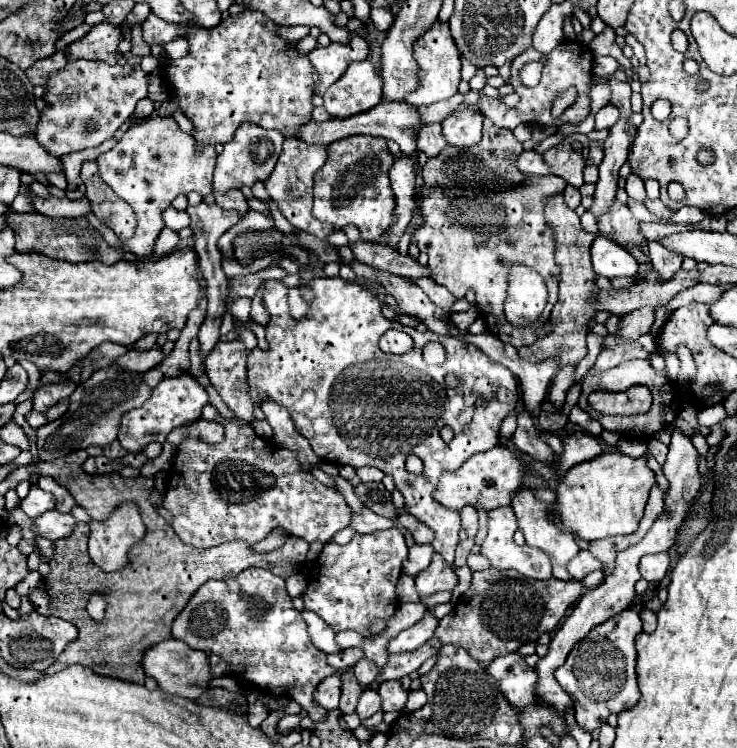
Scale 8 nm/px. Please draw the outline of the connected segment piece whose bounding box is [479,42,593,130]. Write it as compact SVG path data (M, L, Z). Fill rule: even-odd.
M561 42L561 44L559 44L555 50L551 50L547 56L543 56L541 52L537 52L535 48L529 48L529 50L525 50L521 56L517 56L517 58L513 60L513 70L511 70L511 84L515 84L515 86L513 86L515 92L521 94L519 104L517 104L515 108L507 108L507 106L503 104L503 100L493 100L493 98L489 98L489 96L481 96L481 98L479 98L479 110L481 110L483 116L489 118L493 124L497 124L499 128L509 128L509 130L513 130L515 126L519 126L519 124L523 124L523 122L527 122L527 124L533 122L533 124L541 124L541 126L559 126L559 124L563 124L563 122L583 122L583 120L589 116L589 112L591 112L591 100L589 100L591 78L593 78L593 54L591 54L585 46L581 46L581 44L577 44L577 42ZM541 60L545 60L545 66L543 66L539 84L533 86L533 88L525 86L525 84L521 82L521 78L519 78L519 70L521 70L527 62L541 62ZM571 86L575 86L575 88L579 90L577 102L575 102L571 108L567 108L559 118L553 118L553 116L551 116L551 102L553 102L553 98L555 98L561 90L567 90L567 88L571 88Z

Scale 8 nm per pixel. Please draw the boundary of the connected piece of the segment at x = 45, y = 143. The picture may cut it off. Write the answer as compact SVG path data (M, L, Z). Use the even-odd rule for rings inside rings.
M75 60L69 62L63 70L57 70L49 76L45 84L45 108L41 110L35 138L37 142L55 158L63 158L65 154L79 152L85 148L95 148L101 142L113 138L115 130L129 118L135 110L135 104L145 98L147 94L147 76L139 64L125 64L125 66L109 66L101 60Z

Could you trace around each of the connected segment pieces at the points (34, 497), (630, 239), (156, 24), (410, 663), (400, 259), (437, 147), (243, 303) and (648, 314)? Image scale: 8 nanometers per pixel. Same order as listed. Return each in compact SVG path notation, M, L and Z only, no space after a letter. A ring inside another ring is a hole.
M31 486L29 494L21 500L21 508L23 508L23 512L29 518L37 518L43 512L53 510L55 508L55 500L53 500L53 494L51 492L41 490L39 486Z
M617 198L609 206L609 212L599 218L599 234L615 240L621 246L643 242L637 220L633 218L627 204L621 204Z
M149 14L149 18L145 20L143 24L143 38L149 46L153 44L167 44L171 40L175 40L177 36L183 36L185 34L185 26L177 26L177 24L165 24L161 18Z
M421 646L421 648L413 650L413 652L391 654L387 664L379 670L375 682L383 684L385 680L397 680L397 678L403 678L407 674L413 674L431 656L437 656L437 652L433 648L429 648L429 646Z
M359 240L359 242L351 244L351 250L359 262L365 262L365 264L379 268L379 270L385 270L385 272L393 272L393 274L407 276L407 278L421 278L421 276L431 274L429 266L421 266L409 254L403 256L387 244Z
M423 124L417 132L417 148L423 150L429 158L437 156L447 146L441 136L441 124Z
M237 298L231 306L229 306L229 312L233 314L235 320L249 320L249 308L251 308L251 300L249 298Z
M639 308L637 312L629 312L629 314L621 316L615 336L627 338L627 340L637 340L639 336L651 332L653 322L655 322L655 310L653 308Z

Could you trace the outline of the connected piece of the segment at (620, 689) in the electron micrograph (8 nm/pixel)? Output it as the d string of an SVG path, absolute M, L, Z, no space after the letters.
M623 610L617 616L609 618L605 624L599 624L577 644L565 664L557 668L555 678L561 684L561 688L571 696L575 706L575 718L577 724L593 732L595 728L601 728L601 724L607 722L609 714L619 714L627 708L633 708L639 700L639 688L637 688L637 674L635 674L635 636L641 632L641 618L637 610Z

